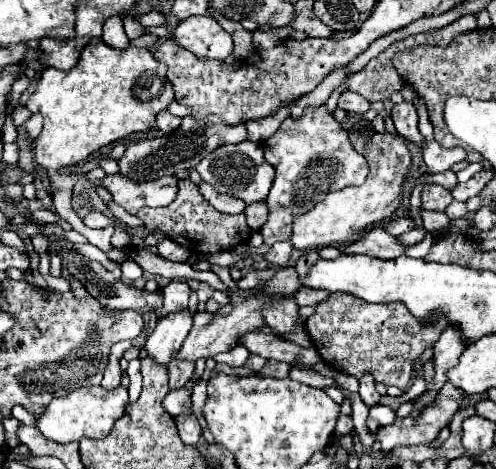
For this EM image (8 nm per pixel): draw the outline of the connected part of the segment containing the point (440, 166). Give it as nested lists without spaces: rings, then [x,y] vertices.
[[[414,98],[414,104],[418,106],[418,116],[420,116],[420,134],[424,136],[424,146],[422,146],[422,154],[424,154],[424,162],[430,168],[430,174],[436,172],[444,172],[450,170],[456,162],[462,162],[466,158],[466,150],[464,148],[442,148],[432,134],[432,124],[428,120],[426,114],[426,104],[424,98]]]

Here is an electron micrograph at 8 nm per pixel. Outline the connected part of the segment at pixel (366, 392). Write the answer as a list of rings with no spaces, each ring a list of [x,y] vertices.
[[[364,374],[360,378],[360,396],[368,408],[374,408],[380,402],[380,394],[374,388],[374,378],[370,374]]]

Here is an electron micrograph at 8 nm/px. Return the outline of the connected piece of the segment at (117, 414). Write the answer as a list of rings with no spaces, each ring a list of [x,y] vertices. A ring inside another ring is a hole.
[[[100,386],[80,388],[64,398],[52,398],[52,402],[44,408],[34,426],[44,434],[44,438],[54,440],[58,444],[78,442],[84,436],[104,438],[110,432],[112,424],[124,416],[126,404],[128,404],[128,390],[124,386],[118,386],[114,392],[102,390]]]

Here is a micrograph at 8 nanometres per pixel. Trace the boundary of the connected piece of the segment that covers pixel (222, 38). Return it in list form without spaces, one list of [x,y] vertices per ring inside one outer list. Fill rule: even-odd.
[[[192,16],[178,22],[176,42],[196,56],[226,60],[232,52],[232,36],[212,16]]]

